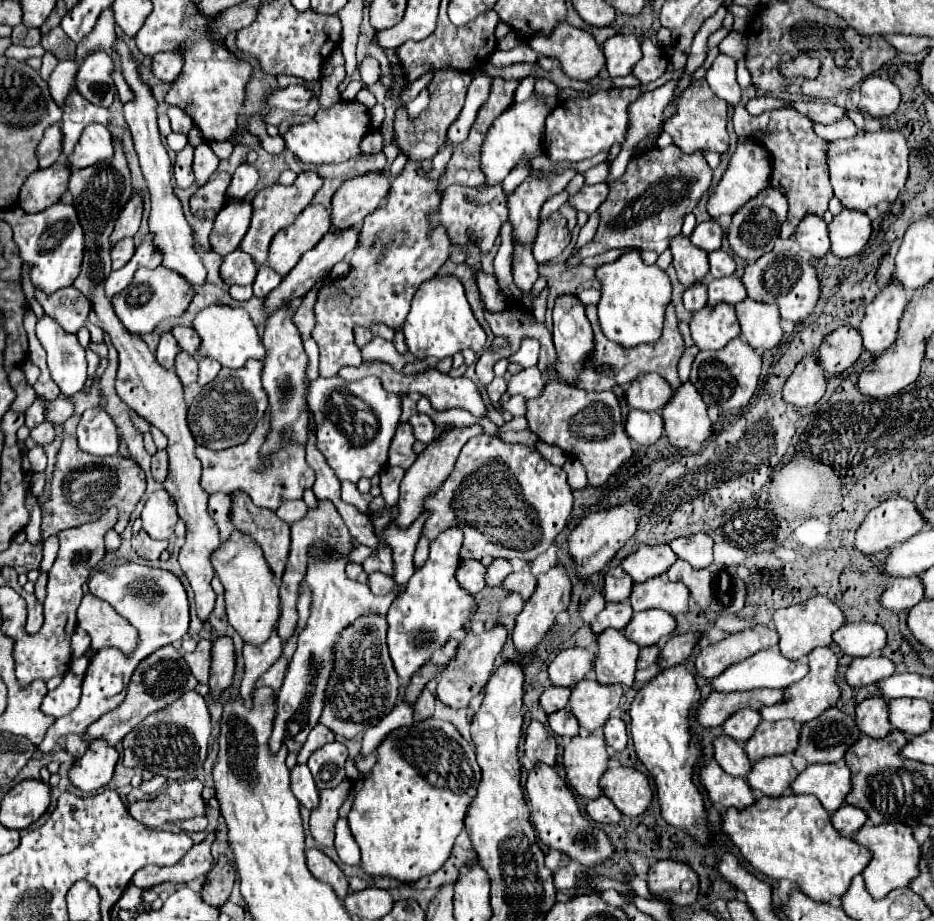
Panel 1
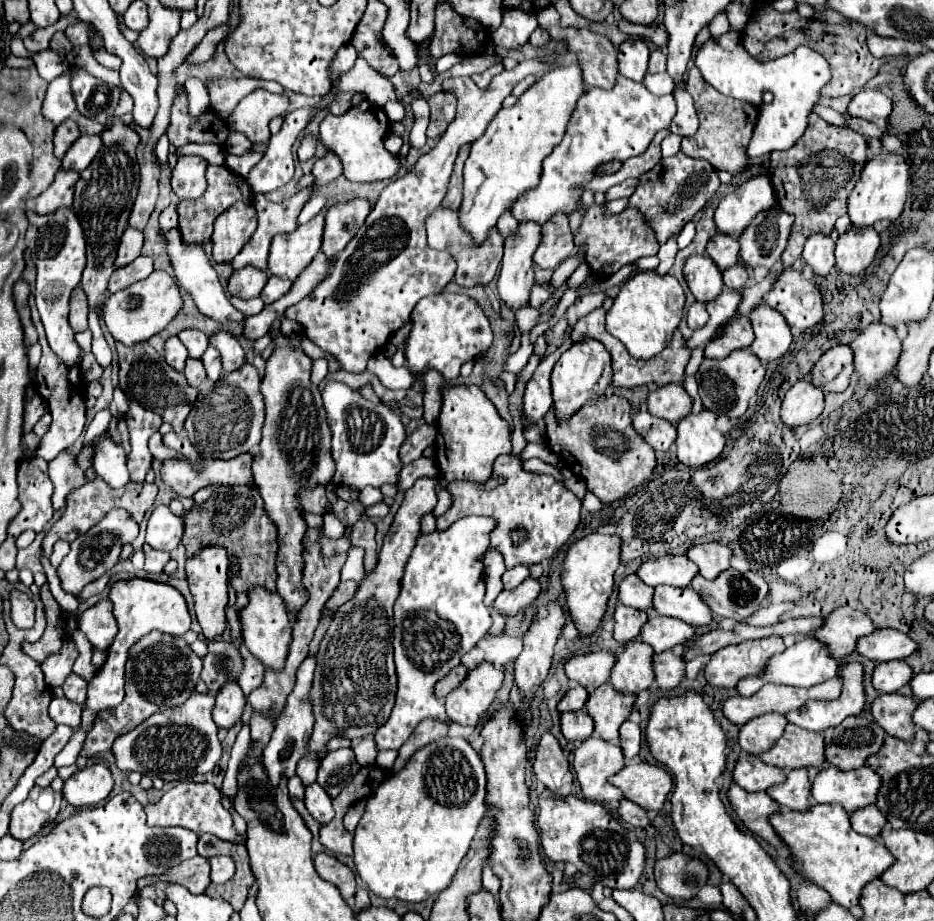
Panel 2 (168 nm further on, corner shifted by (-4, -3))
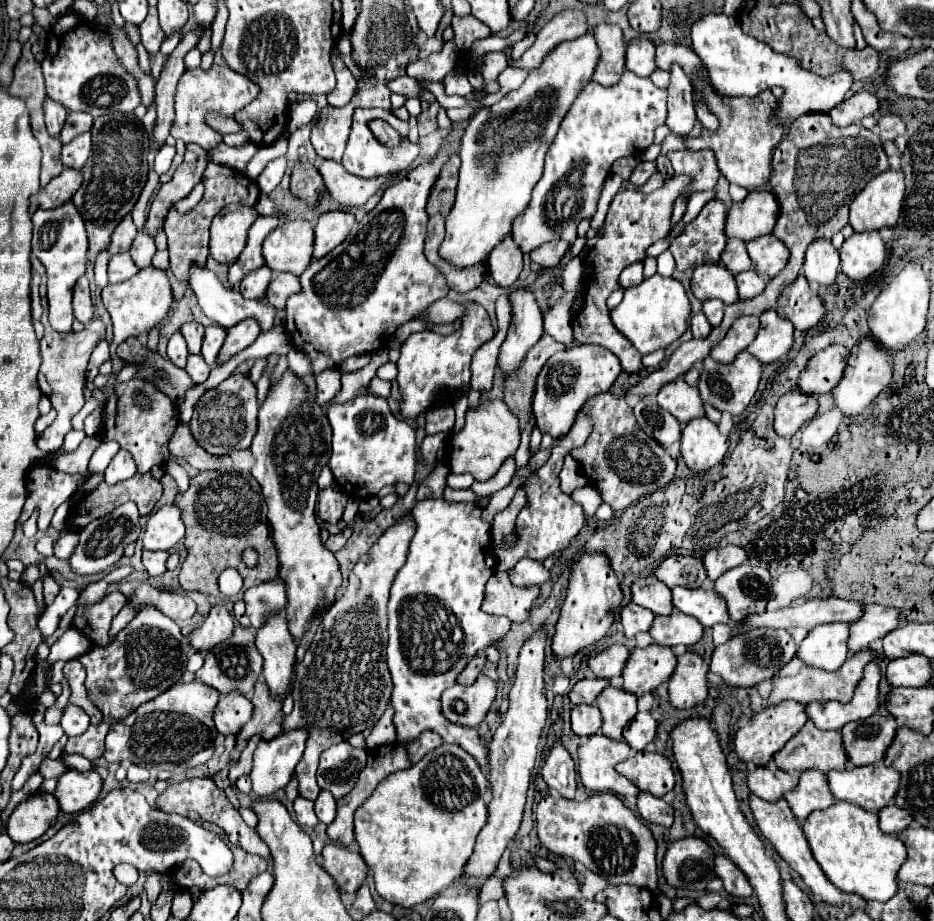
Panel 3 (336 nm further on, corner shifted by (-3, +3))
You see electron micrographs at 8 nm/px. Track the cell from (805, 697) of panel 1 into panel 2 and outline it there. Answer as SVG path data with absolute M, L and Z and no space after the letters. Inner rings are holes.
M847 663L843 665L843 695L835 701L811 701L799 711L791 711L785 717L789 723L799 725L809 731L825 731L837 727L847 717L861 715L865 709L865 689L863 689L863 665Z

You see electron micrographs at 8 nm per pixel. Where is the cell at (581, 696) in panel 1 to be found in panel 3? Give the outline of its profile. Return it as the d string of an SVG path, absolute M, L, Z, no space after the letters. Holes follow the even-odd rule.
M606 687L596 701L602 713L602 733L610 739L622 739L622 729L636 715L636 695L616 687Z

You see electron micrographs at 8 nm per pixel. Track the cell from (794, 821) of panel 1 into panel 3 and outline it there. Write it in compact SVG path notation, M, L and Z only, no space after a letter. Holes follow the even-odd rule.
M836 801L828 809L810 813L808 819L802 823L802 831L804 831L804 835L810 843L814 859L818 861L818 865L822 867L822 871L826 873L830 883L836 885L840 891L856 893L866 901L876 899L876 901L882 901L882 903L886 903L890 897L894 897L894 893L898 889L896 873L902 867L902 863L906 861L906 853L904 853L902 841L896 835L886 835L878 829L878 815L876 813L868 813L854 803Z

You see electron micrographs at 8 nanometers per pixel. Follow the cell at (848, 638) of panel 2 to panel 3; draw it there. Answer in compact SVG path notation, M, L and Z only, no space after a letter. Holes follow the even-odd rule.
M866 605L866 613L858 621L850 623L850 653L868 649L870 643L882 639L886 633L898 627L898 611L882 605Z

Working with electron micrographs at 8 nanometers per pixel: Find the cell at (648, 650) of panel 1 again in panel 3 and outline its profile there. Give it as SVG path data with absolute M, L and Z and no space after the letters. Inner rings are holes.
M686 651L678 657L678 665L668 679L668 695L670 703L678 709L690 709L708 697L708 681L706 681L708 665L700 655Z

